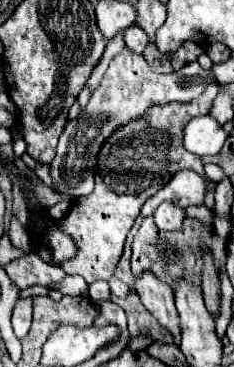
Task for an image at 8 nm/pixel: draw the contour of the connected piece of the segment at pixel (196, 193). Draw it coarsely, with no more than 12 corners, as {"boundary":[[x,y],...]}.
{"boundary":[[180,171],[142,207],[142,217],[162,201],[202,205],[204,181]]}

